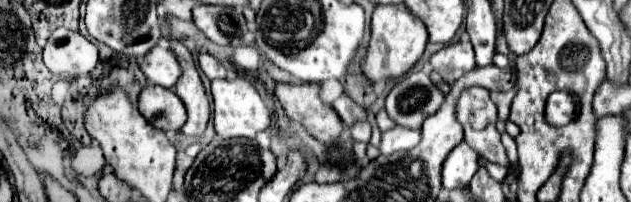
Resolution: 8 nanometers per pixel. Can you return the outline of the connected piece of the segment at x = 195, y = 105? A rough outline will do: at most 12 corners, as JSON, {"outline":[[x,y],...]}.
{"outline":[[173,37],[169,49],[183,67],[175,93],[189,119],[181,131],[201,135],[209,121],[209,99],[189,49]]}

